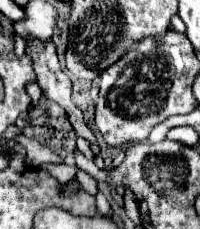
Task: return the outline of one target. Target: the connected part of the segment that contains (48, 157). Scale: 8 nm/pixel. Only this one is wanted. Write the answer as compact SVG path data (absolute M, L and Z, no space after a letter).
M18 135L16 141L26 149L26 165L32 165L32 167L38 167L42 163L60 163L60 157L54 155L48 147L40 145L38 141L34 139L28 139L26 135Z

